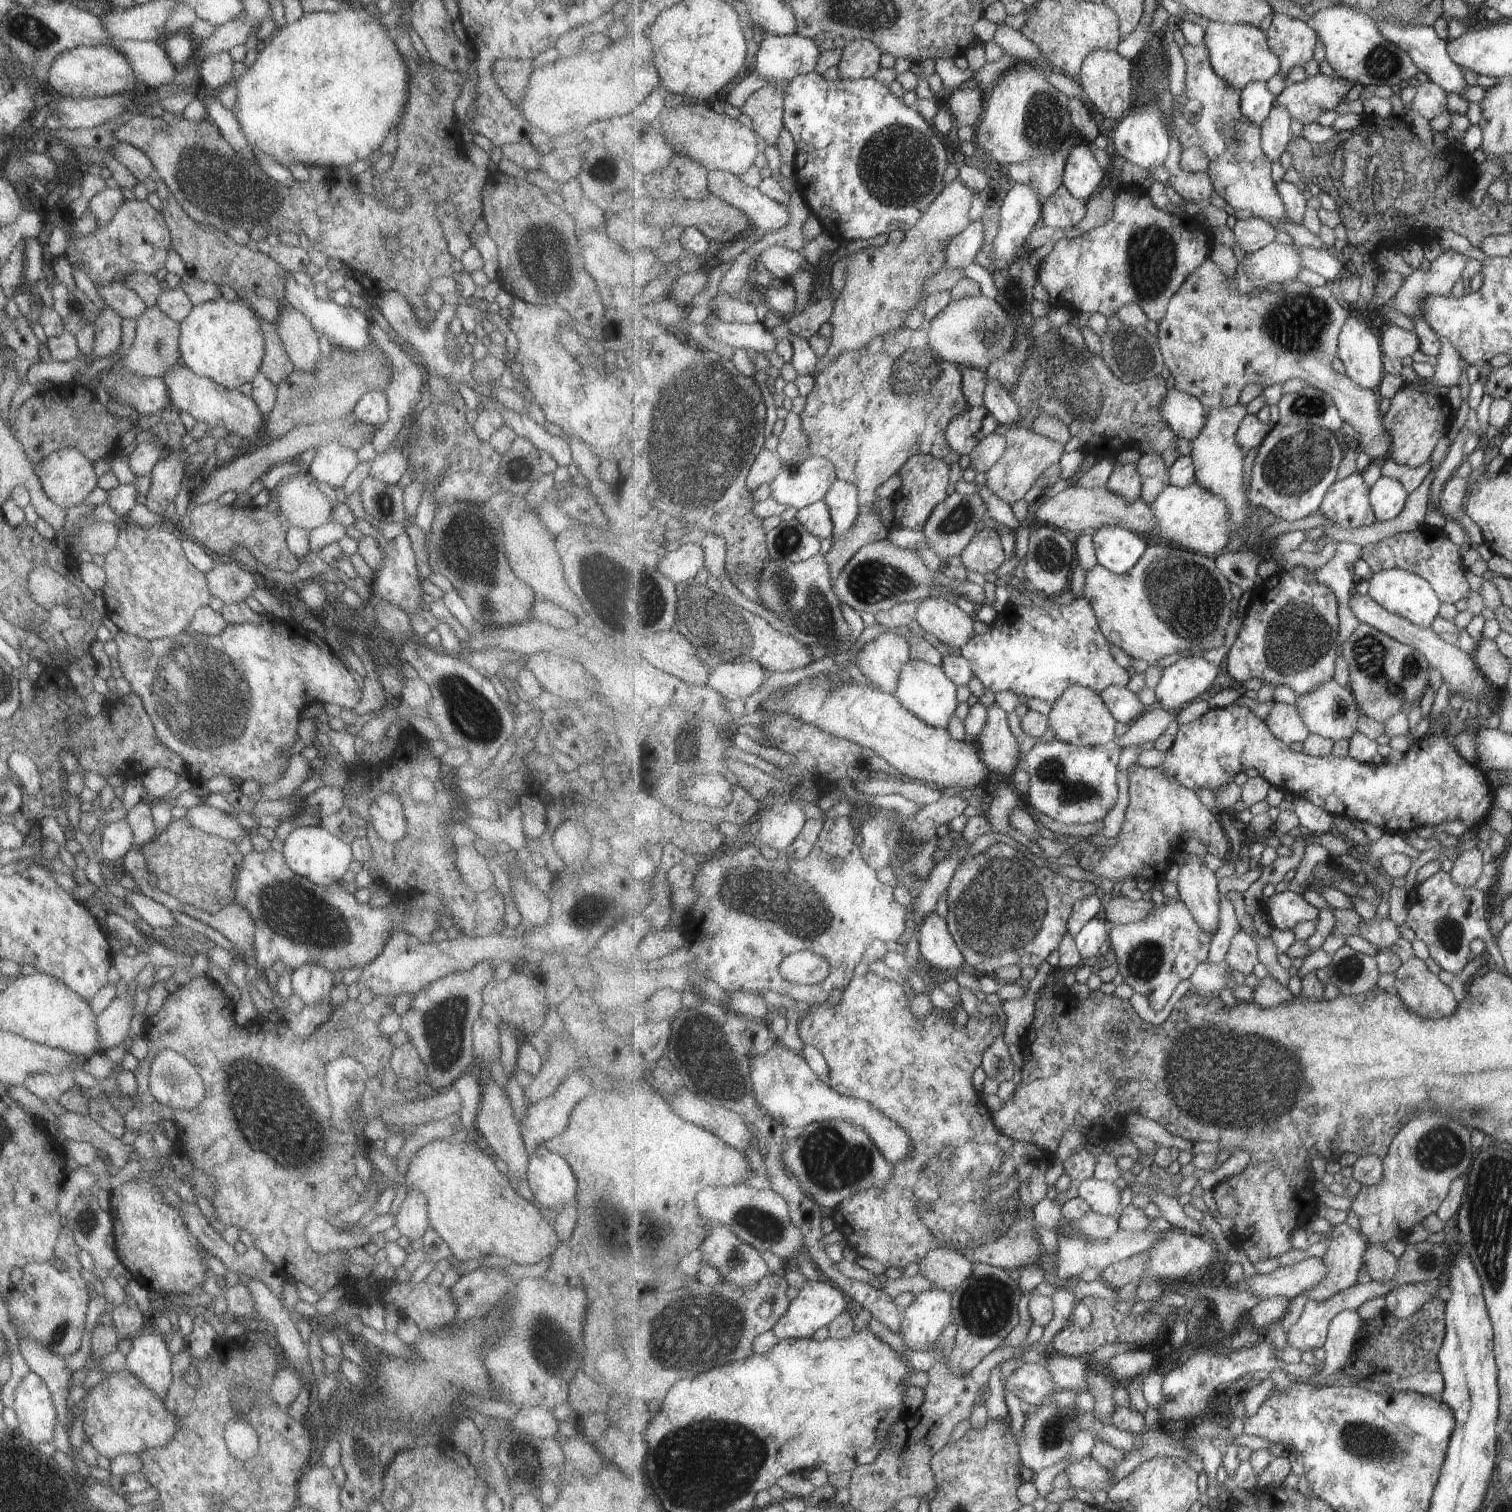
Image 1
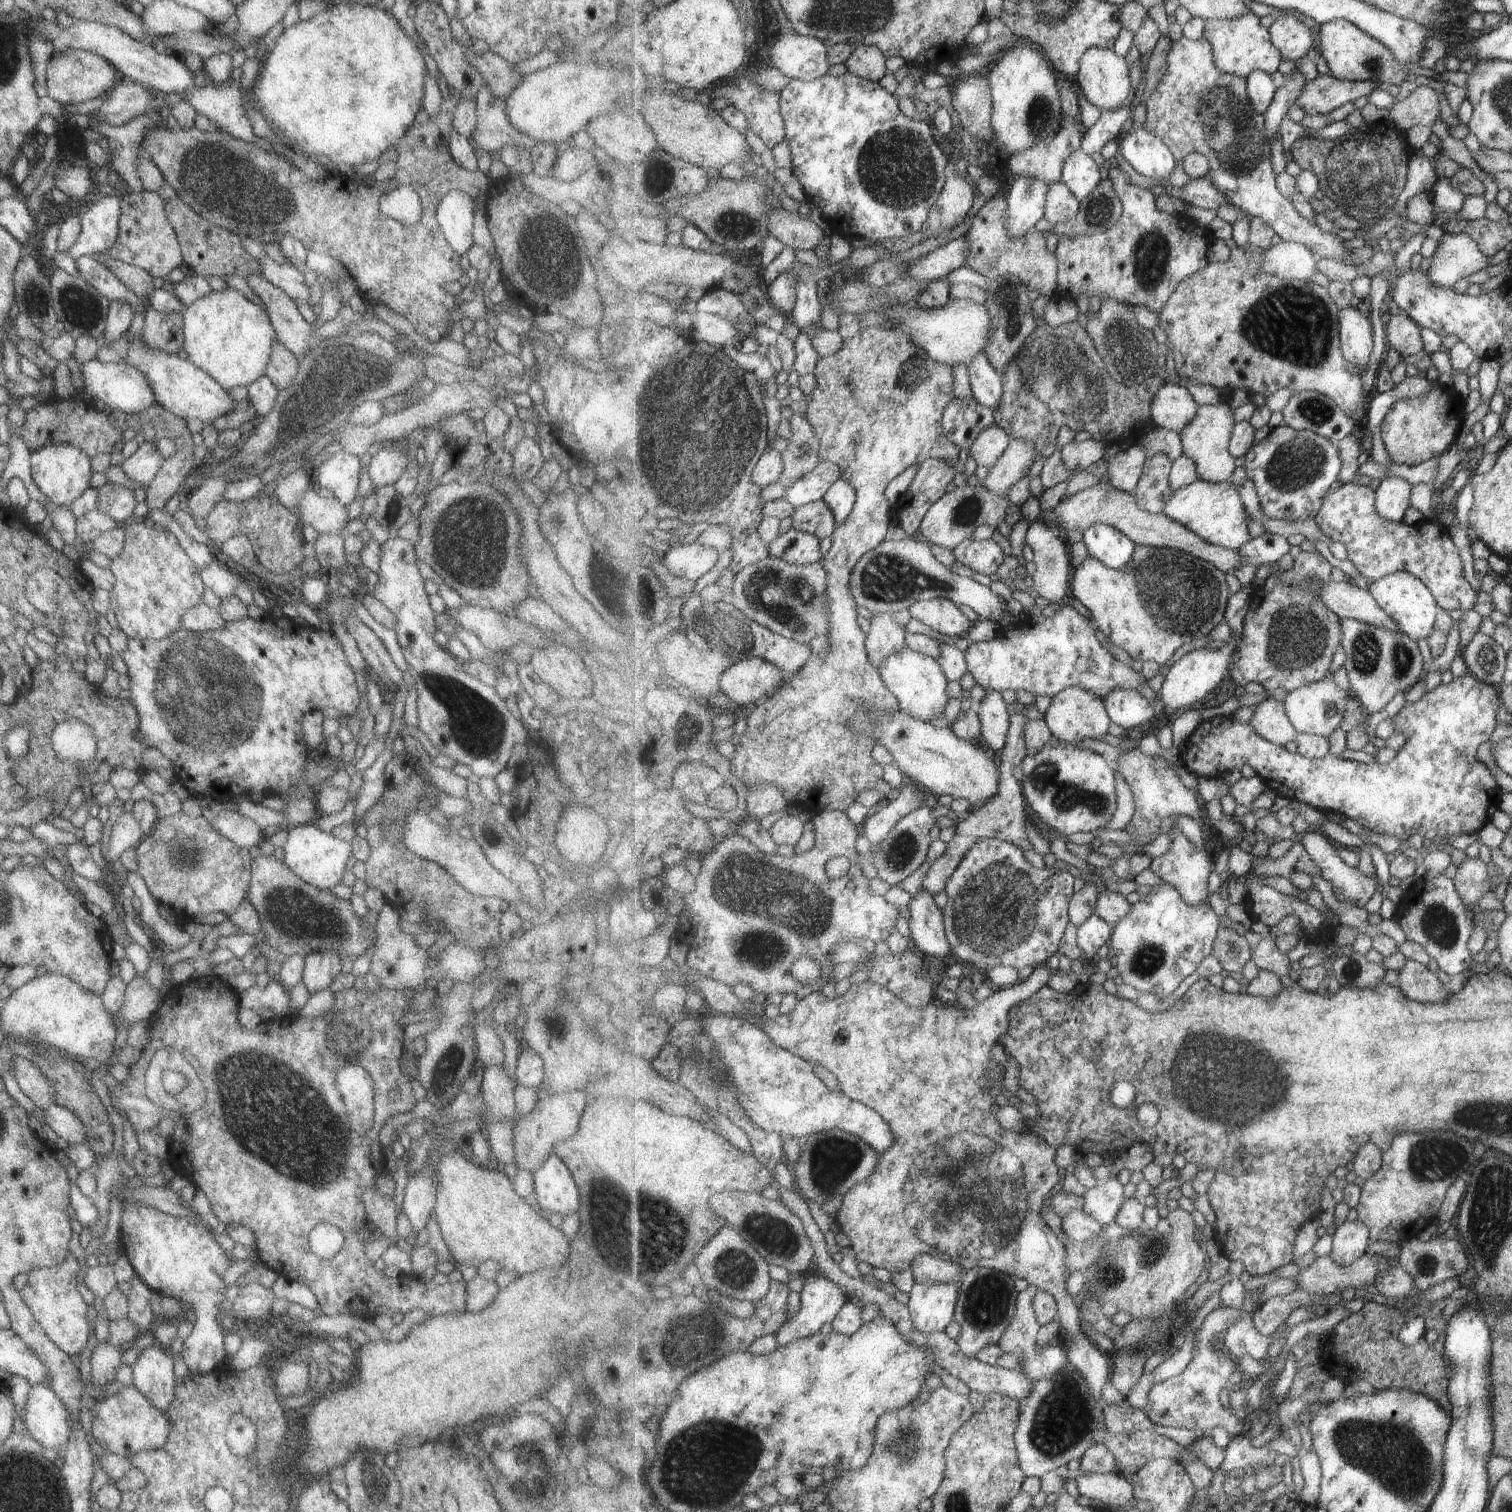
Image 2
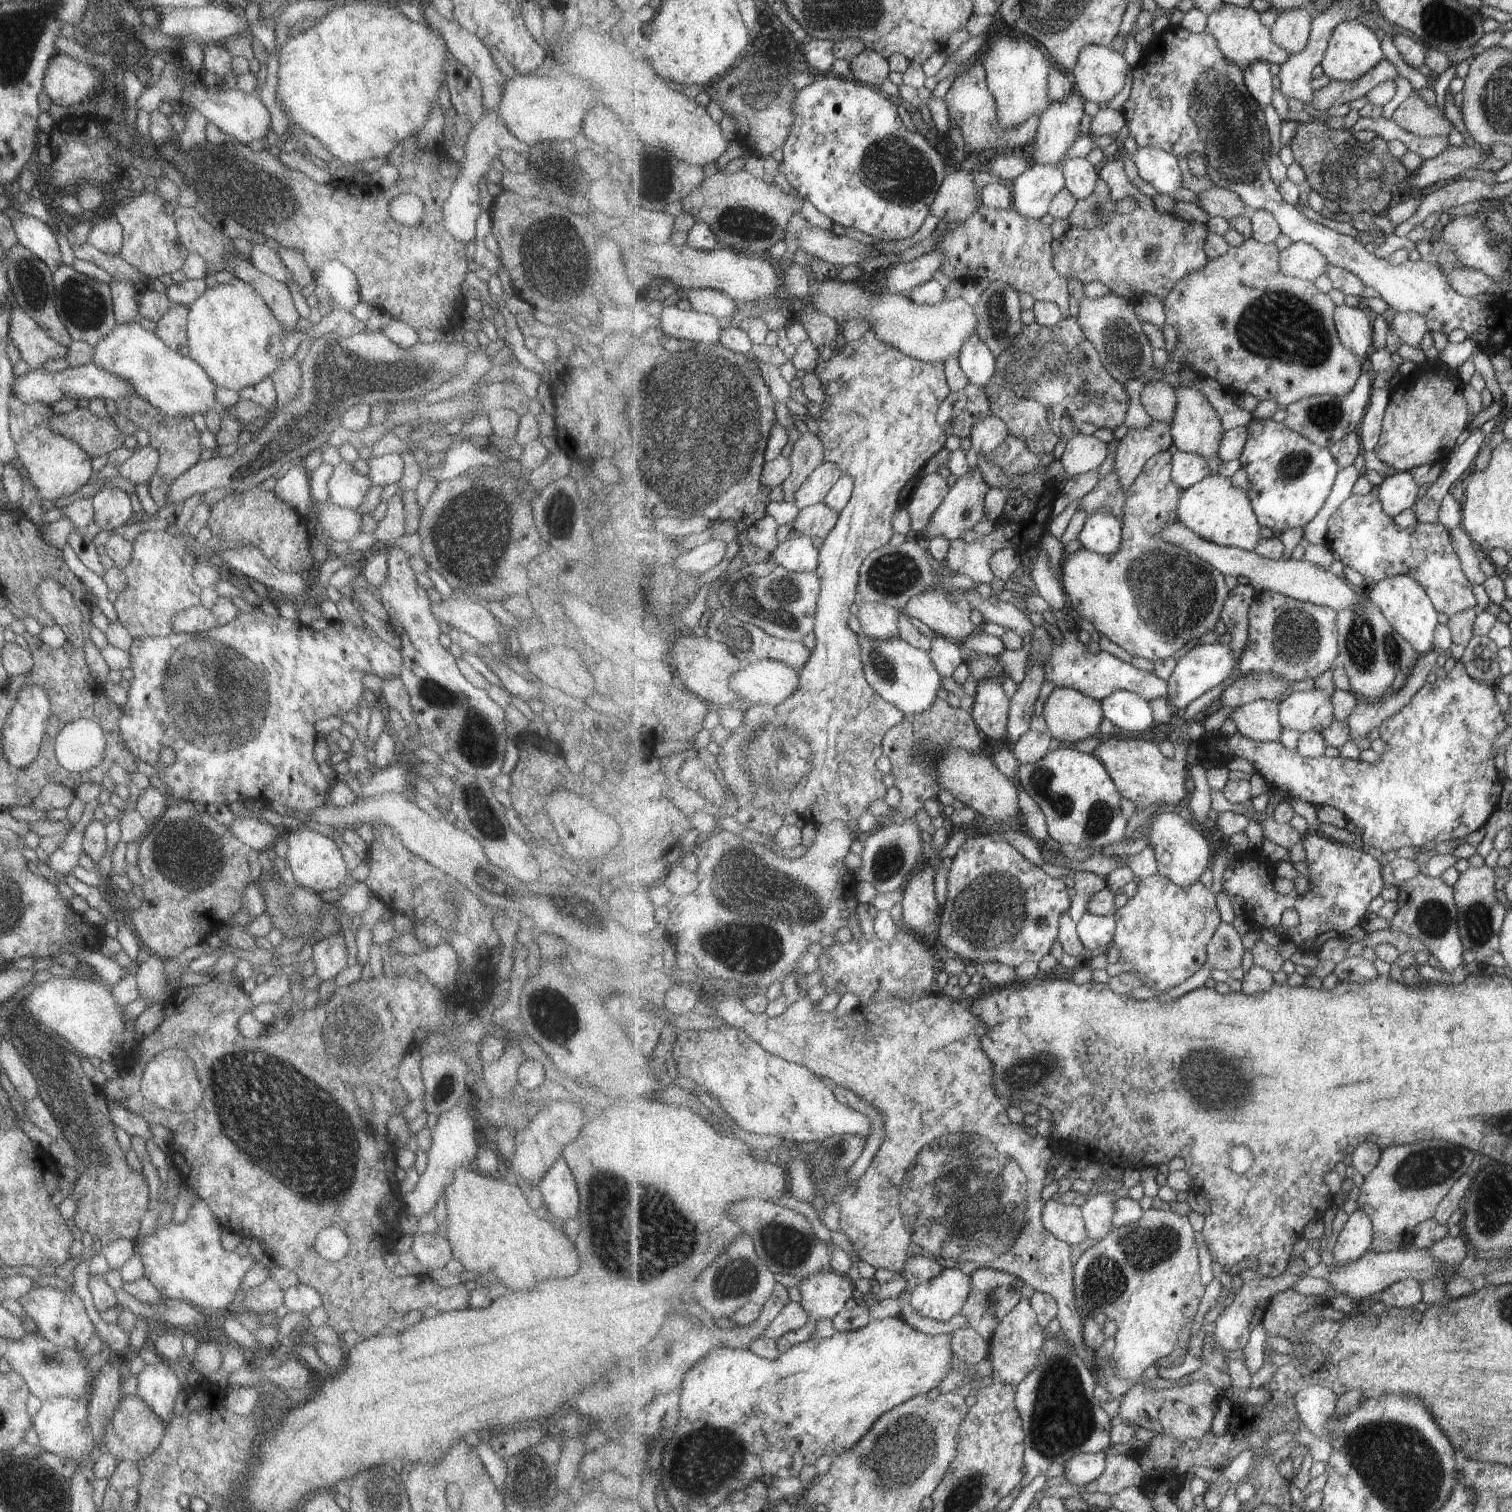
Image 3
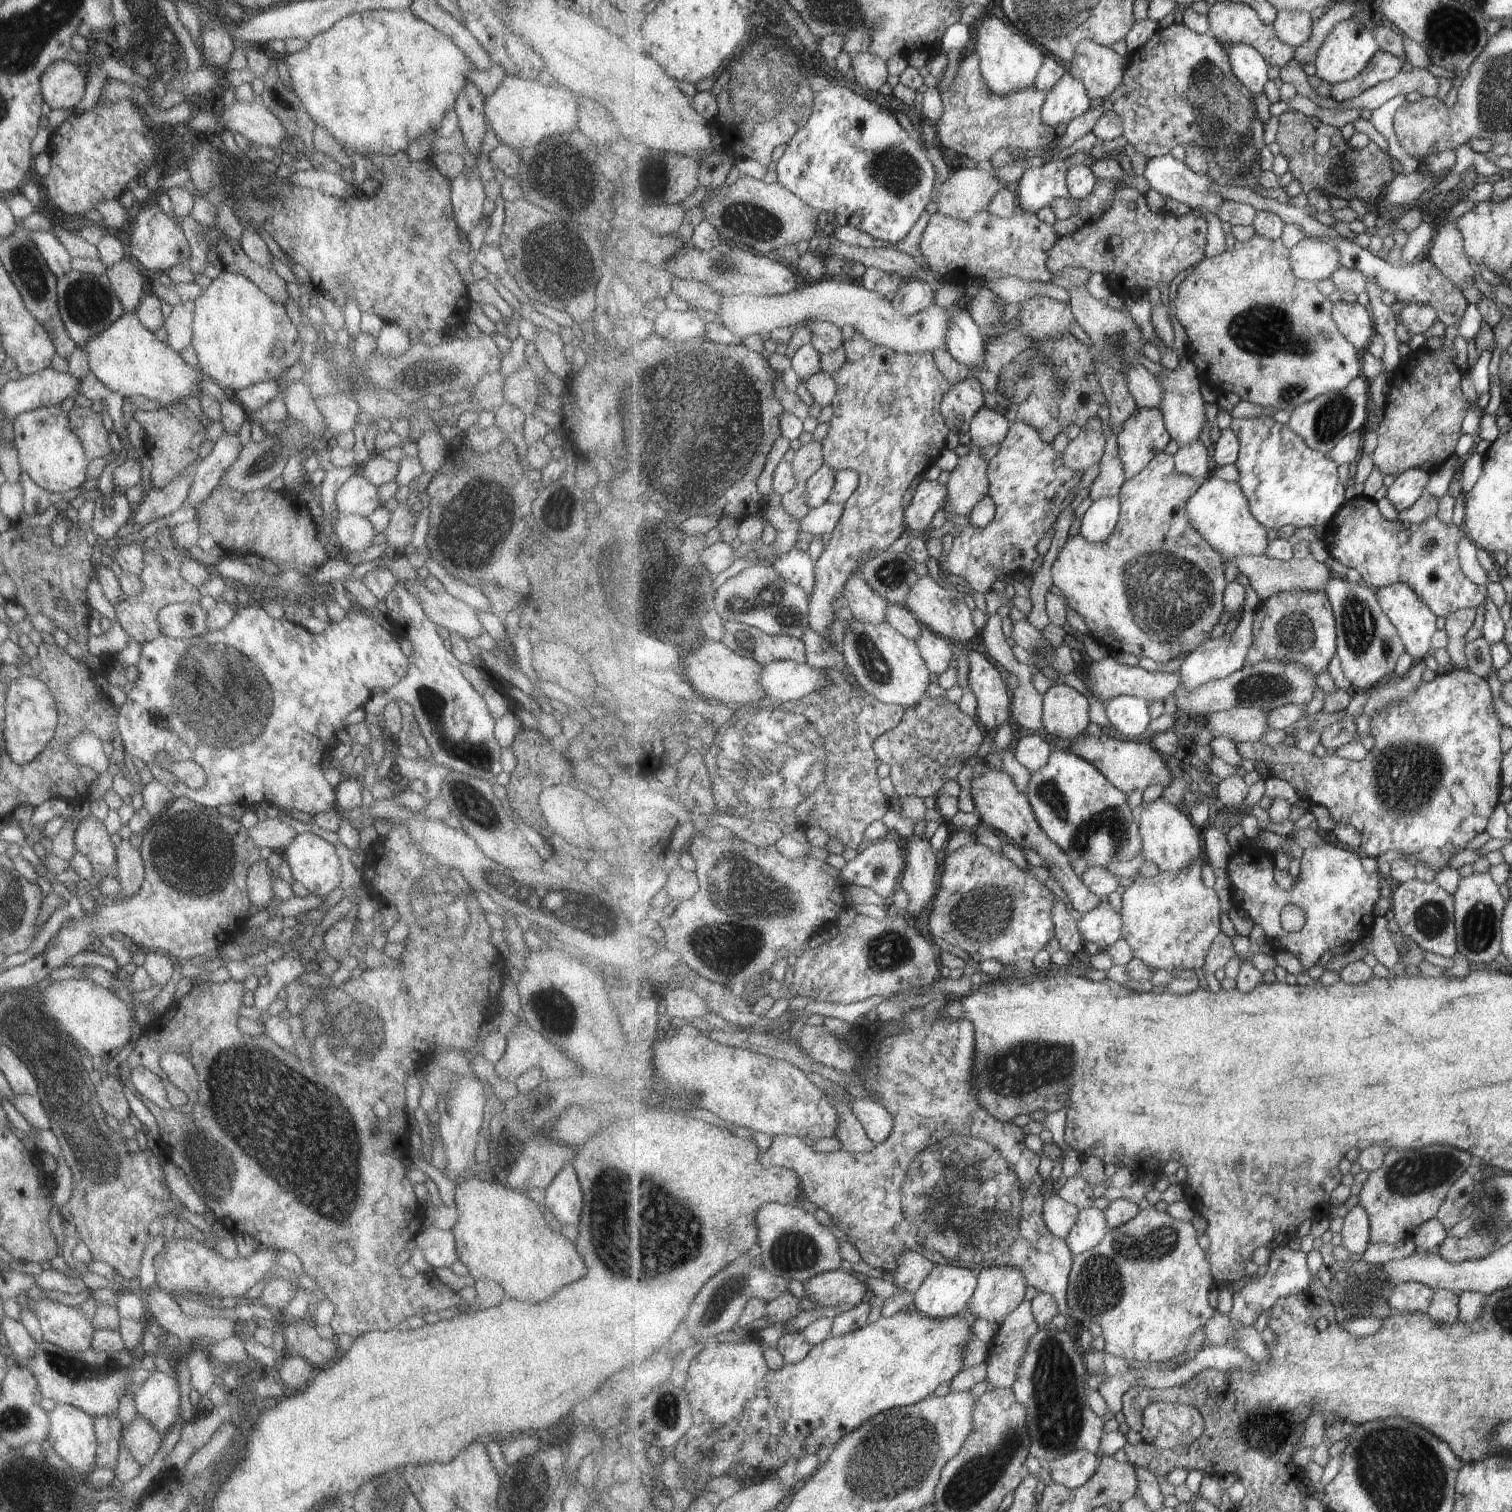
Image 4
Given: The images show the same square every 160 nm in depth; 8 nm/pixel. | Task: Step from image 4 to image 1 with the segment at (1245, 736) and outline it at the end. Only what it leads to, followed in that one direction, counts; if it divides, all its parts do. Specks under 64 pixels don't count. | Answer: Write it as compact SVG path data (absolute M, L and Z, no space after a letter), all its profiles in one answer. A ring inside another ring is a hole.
M1275 702L1265 720L1271 732L1288 745L1293 742L1304 743L1311 734L1295 705Z

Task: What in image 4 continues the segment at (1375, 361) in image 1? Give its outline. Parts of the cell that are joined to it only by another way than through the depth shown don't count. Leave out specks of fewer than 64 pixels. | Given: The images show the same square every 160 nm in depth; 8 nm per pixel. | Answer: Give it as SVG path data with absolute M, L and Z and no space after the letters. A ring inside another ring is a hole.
M1336 303L1332 312L1339 331L1360 352L1364 352L1375 336L1375 326L1372 313L1368 306L1358 303Z

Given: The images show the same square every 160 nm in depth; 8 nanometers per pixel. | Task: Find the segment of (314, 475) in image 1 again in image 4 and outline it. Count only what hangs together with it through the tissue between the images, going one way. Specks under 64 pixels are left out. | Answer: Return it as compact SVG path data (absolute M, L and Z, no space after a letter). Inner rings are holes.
M354 474L337 488L332 508L336 509L337 514L354 513L366 518L377 506L380 506L377 487Z

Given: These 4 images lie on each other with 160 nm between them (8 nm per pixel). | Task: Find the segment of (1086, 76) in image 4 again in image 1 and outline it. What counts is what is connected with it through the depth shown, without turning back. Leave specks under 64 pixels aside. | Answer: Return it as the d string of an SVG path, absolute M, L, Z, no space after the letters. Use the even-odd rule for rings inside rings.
M1116 50L1093 51L1086 56L1079 76L1080 85L1088 95L1088 99L1105 118L1113 117L1119 122L1119 119L1124 118L1133 108L1133 92L1137 90L1133 62L1127 57L1122 57Z

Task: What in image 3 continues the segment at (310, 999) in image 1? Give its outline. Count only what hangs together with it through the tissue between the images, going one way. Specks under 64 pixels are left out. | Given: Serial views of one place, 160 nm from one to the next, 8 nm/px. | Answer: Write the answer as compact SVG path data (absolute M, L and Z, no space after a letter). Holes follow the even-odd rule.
M341 932L327 935L313 942L312 955L316 976L321 980L333 979L347 967L347 951Z

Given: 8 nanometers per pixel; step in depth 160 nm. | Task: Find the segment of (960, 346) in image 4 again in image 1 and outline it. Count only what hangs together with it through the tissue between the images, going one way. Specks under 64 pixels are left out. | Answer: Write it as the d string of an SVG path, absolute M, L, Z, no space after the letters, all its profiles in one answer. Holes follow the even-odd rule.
M984 370L986 385L984 388L984 405L995 415L1001 425L1015 426L1021 418L1022 410L1017 401L997 379Z

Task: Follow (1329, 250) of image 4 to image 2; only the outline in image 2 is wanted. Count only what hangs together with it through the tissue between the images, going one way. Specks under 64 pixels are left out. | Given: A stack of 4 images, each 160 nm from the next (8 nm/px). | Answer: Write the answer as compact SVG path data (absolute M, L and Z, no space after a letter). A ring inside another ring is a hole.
M1281 241L1271 246L1266 252L1264 269L1272 275L1287 280L1307 278L1318 271L1321 258L1308 246L1293 241Z

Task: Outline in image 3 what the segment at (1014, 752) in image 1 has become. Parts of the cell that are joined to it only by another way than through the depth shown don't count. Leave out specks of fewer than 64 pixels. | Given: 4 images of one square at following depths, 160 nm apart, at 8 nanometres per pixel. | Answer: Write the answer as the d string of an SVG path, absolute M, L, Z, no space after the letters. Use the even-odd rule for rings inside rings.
M997 679L978 682L972 717L987 739L1007 738L1010 722L1010 696Z

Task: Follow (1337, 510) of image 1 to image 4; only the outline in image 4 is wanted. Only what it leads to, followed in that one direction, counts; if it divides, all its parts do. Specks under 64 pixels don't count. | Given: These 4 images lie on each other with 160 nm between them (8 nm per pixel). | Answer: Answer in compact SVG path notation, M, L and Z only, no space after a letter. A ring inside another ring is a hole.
M1361 495L1349 500L1341 511L1331 520L1321 539L1328 555L1340 561L1345 567L1358 571L1366 585L1374 590L1391 586L1391 584L1406 583L1422 597L1423 602L1441 618L1447 618L1460 609L1475 608L1485 605L1487 586L1479 586L1469 581L1465 576L1459 560L1459 542L1466 536L1462 526L1445 524L1437 516L1423 523L1389 522L1381 512L1375 500Z

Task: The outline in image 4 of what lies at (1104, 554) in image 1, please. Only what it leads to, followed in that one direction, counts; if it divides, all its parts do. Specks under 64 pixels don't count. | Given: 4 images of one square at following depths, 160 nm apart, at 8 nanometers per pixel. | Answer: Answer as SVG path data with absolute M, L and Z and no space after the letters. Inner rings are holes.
M1119 497L1101 498L1081 519L1080 533L1087 542L1101 544L1111 538L1117 530L1122 512L1122 502Z

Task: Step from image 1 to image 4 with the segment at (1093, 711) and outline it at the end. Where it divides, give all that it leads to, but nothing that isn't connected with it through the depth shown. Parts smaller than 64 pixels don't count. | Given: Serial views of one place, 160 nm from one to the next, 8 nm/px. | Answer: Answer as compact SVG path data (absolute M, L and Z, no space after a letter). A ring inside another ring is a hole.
M1058 681L1044 694L1044 733L1071 741L1083 737L1091 722L1089 708L1087 696Z

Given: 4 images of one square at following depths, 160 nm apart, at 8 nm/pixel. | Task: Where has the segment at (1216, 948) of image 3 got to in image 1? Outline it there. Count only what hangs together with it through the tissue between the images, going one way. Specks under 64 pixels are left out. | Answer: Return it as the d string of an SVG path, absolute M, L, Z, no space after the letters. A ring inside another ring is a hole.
M1239 931L1231 941L1226 961L1231 970L1249 976L1260 962L1257 941L1247 932Z

